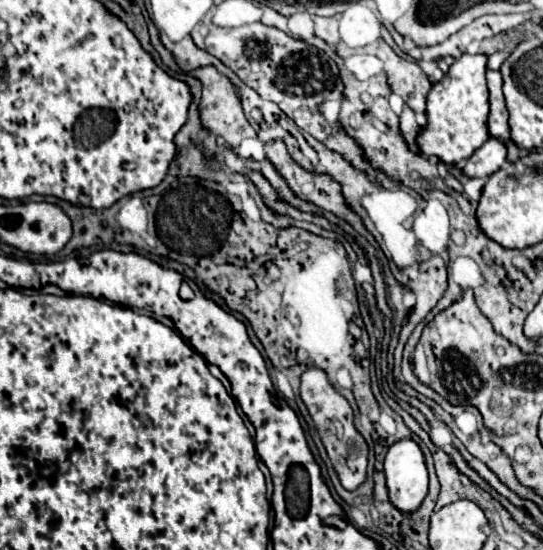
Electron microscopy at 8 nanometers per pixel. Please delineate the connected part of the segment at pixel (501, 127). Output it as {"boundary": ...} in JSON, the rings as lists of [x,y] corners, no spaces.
{"boundary":[[[487,71],[487,89],[489,89],[489,119],[487,127],[491,137],[509,139],[509,113],[505,107],[505,97],[501,91],[501,73]]]}

